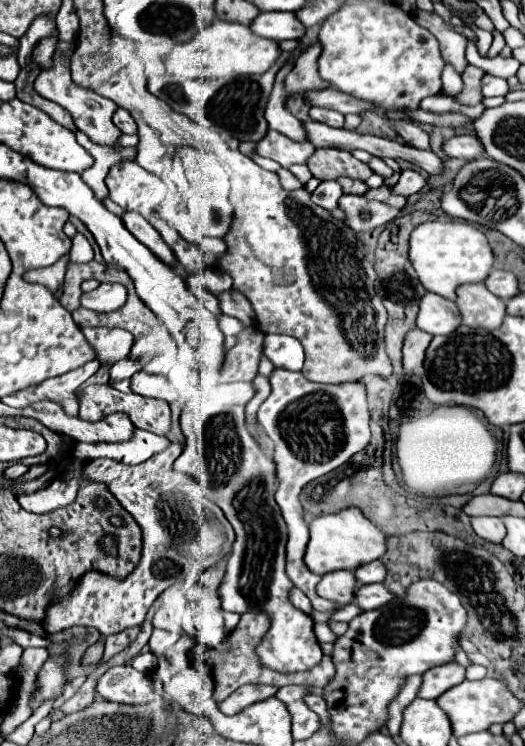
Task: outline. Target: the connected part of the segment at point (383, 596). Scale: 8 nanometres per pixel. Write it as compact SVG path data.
M372 583L372 585L362 585L360 589L356 589L354 605L358 605L362 611L368 611L368 609L378 609L392 599L394 599L394 595L388 593L388 589L384 585Z

